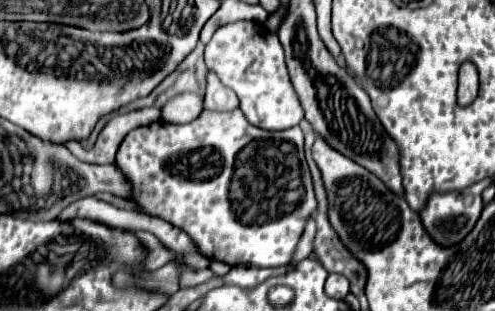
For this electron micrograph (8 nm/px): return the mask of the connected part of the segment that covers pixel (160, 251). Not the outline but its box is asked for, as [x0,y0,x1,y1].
[137,231,173,271]

